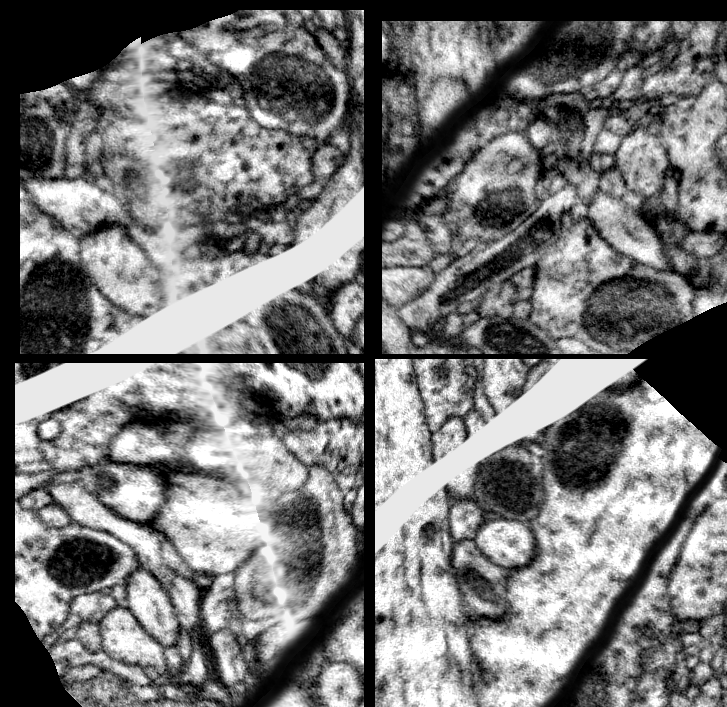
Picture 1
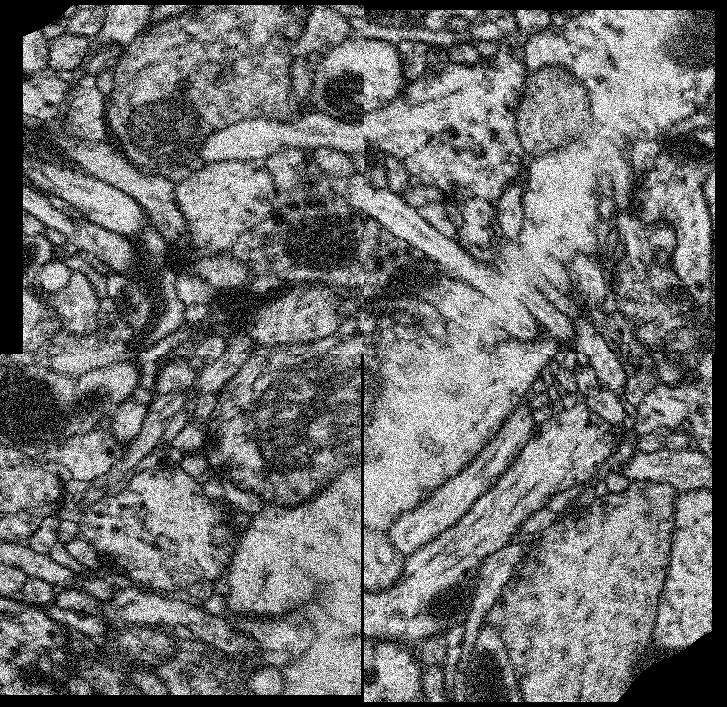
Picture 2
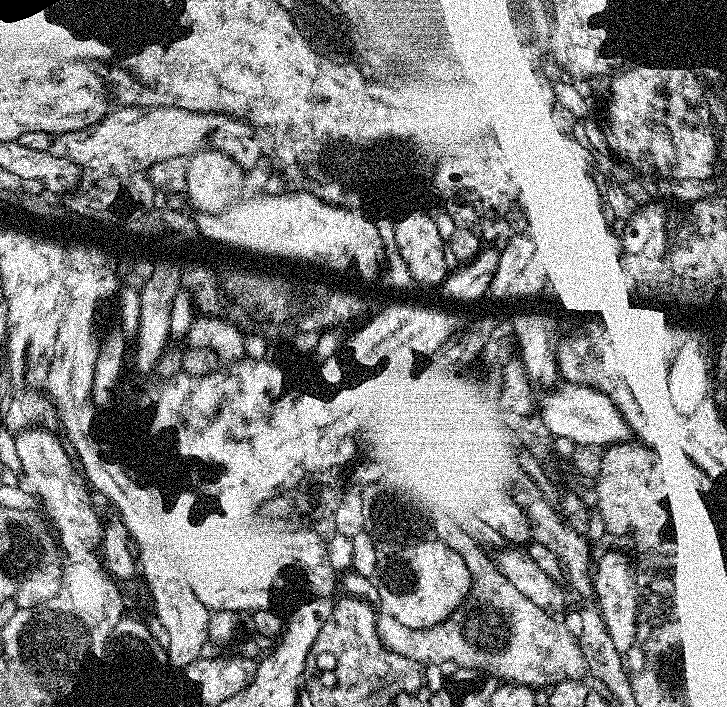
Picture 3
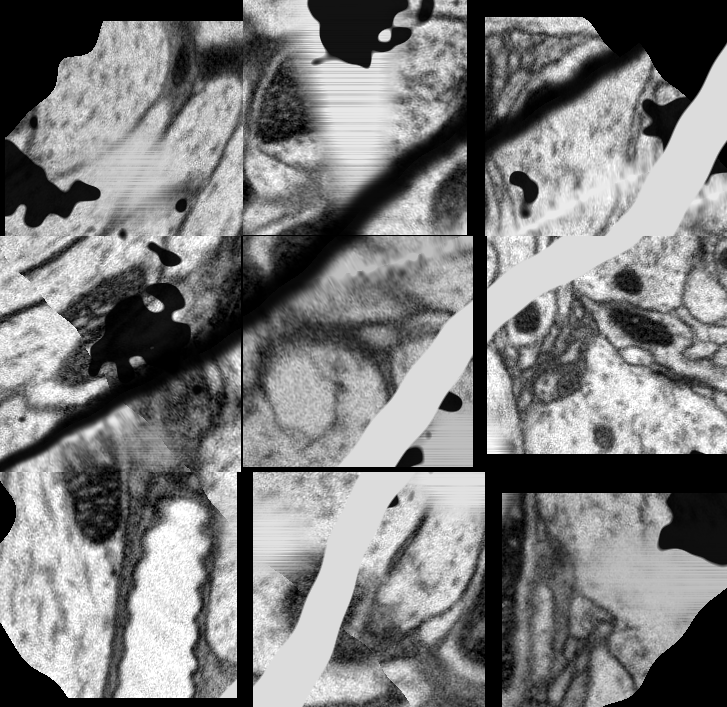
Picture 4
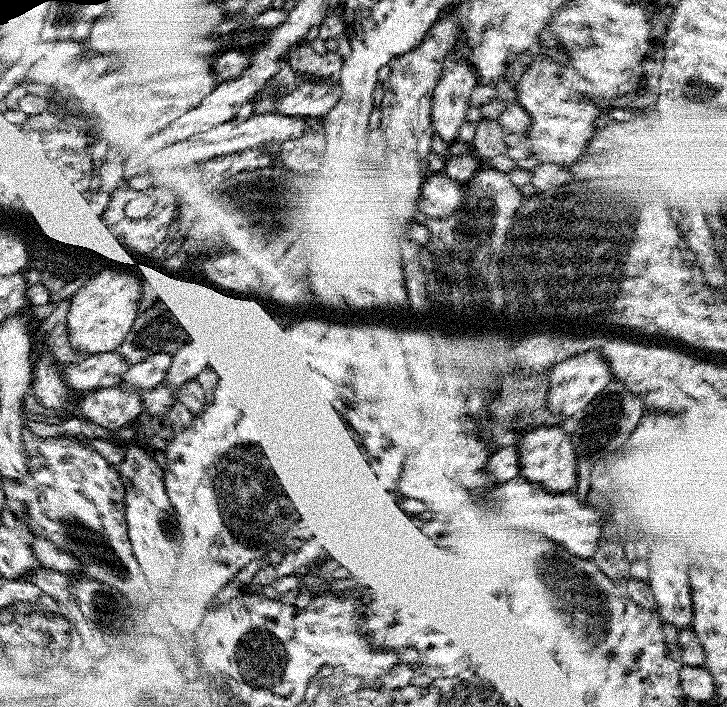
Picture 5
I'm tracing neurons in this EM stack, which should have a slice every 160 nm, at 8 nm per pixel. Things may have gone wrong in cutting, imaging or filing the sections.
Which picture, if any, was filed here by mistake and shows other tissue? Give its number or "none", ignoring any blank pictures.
4

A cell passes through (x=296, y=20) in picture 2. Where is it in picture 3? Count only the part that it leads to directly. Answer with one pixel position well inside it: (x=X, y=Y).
(x=367, y=673)

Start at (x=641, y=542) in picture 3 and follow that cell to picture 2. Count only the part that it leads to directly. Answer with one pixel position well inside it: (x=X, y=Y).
(x=554, y=108)

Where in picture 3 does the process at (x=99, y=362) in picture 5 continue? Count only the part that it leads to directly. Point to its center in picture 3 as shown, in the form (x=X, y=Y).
(x=365, y=556)

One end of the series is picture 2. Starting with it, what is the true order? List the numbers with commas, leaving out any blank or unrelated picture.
2, 3, 5, 1

